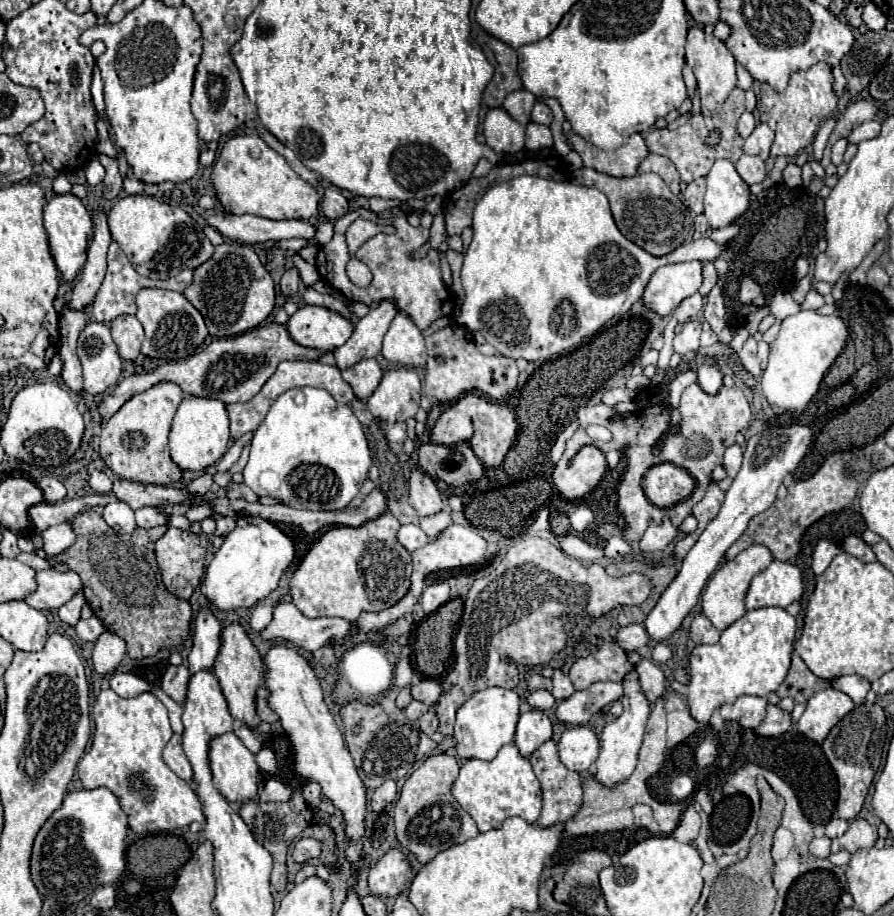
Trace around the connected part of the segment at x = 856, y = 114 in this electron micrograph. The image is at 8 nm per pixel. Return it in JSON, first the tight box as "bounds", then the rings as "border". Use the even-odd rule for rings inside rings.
{"bounds":[821,101,877,167],"border":[[[857,101],[857,103],[849,105],[849,107],[845,109],[845,113],[837,119],[837,125],[835,125],[835,129],[833,129],[833,133],[831,133],[831,137],[829,137],[827,147],[825,147],[825,155],[823,155],[823,159],[821,159],[821,165],[827,167],[827,165],[831,163],[829,153],[831,153],[831,147],[833,147],[833,143],[835,143],[837,139],[847,137],[847,135],[853,131],[855,125],[859,125],[859,123],[863,123],[863,121],[869,121],[869,119],[877,119],[877,107],[875,107],[871,101]]]}

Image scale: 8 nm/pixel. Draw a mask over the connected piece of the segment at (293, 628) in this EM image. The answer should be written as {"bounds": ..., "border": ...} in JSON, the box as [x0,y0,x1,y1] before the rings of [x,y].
{"bounds":[261,603,357,651],"border":[[[283,603],[277,605],[273,611],[273,621],[267,625],[265,631],[261,631],[261,635],[265,639],[279,639],[279,641],[291,641],[307,651],[317,651],[321,647],[325,647],[327,643],[331,643],[333,647],[343,645],[345,641],[351,639],[351,635],[357,633],[357,627],[345,619],[339,617],[319,617],[319,619],[309,619],[305,617],[293,603]]]}

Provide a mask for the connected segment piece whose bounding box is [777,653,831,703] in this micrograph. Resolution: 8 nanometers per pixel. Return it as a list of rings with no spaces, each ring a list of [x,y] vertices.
[[[793,653],[789,675],[781,683],[777,695],[779,697],[791,697],[795,703],[805,703],[813,693],[827,689],[829,685],[831,685],[829,681],[819,679],[817,675],[809,673],[809,667],[801,661],[801,657],[797,657],[797,653]]]

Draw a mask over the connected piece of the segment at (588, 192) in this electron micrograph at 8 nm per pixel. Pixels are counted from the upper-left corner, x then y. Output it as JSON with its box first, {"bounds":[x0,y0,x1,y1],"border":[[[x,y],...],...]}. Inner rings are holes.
{"bounds":[455,175,725,361],"border":[[[521,175],[491,187],[477,203],[471,227],[473,241],[465,251],[461,269],[465,299],[455,321],[469,331],[479,331],[501,355],[527,361],[551,361],[591,341],[609,319],[623,317],[643,297],[645,285],[659,267],[693,259],[713,261],[725,249],[725,245],[701,237],[663,257],[653,257],[617,229],[609,201],[599,189],[535,175]]]}

